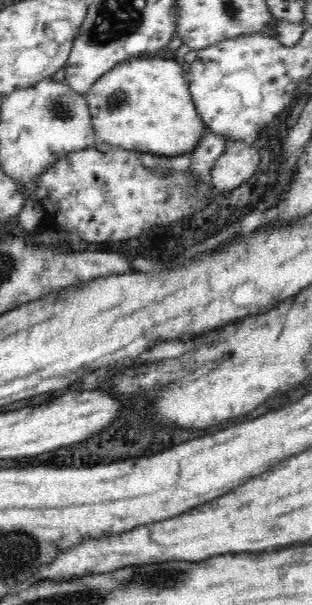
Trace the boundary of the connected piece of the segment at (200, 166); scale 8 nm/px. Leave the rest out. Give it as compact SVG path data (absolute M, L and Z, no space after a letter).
M210 132L197 143L191 154L192 164L189 167L189 171L195 179L207 185L210 184L211 168L226 149L226 142L223 136Z

